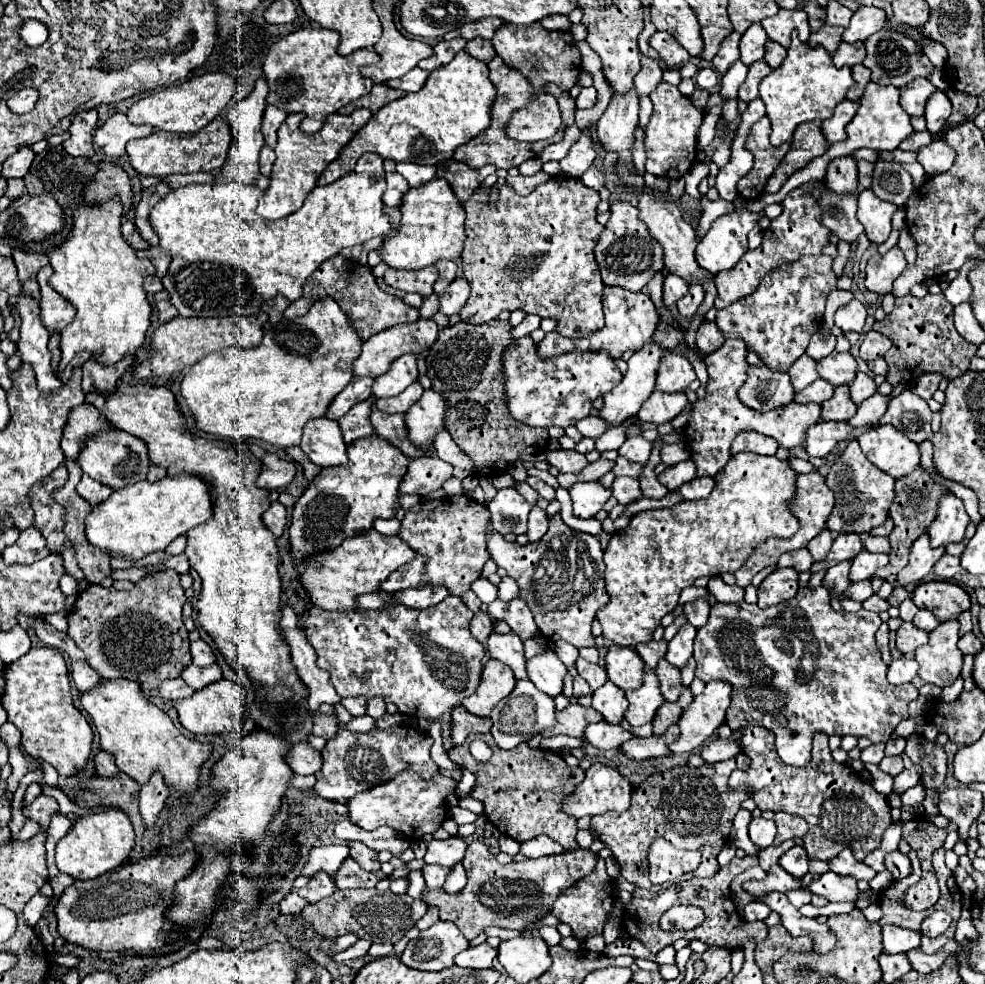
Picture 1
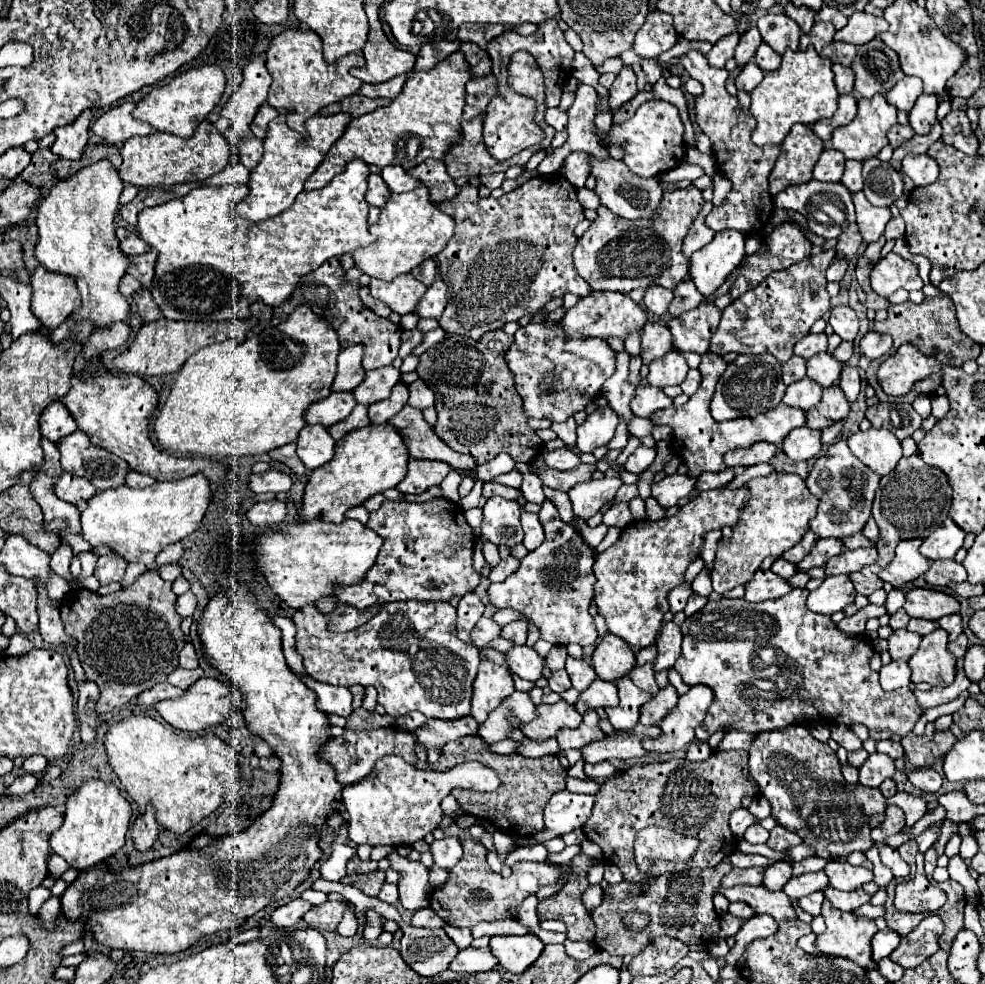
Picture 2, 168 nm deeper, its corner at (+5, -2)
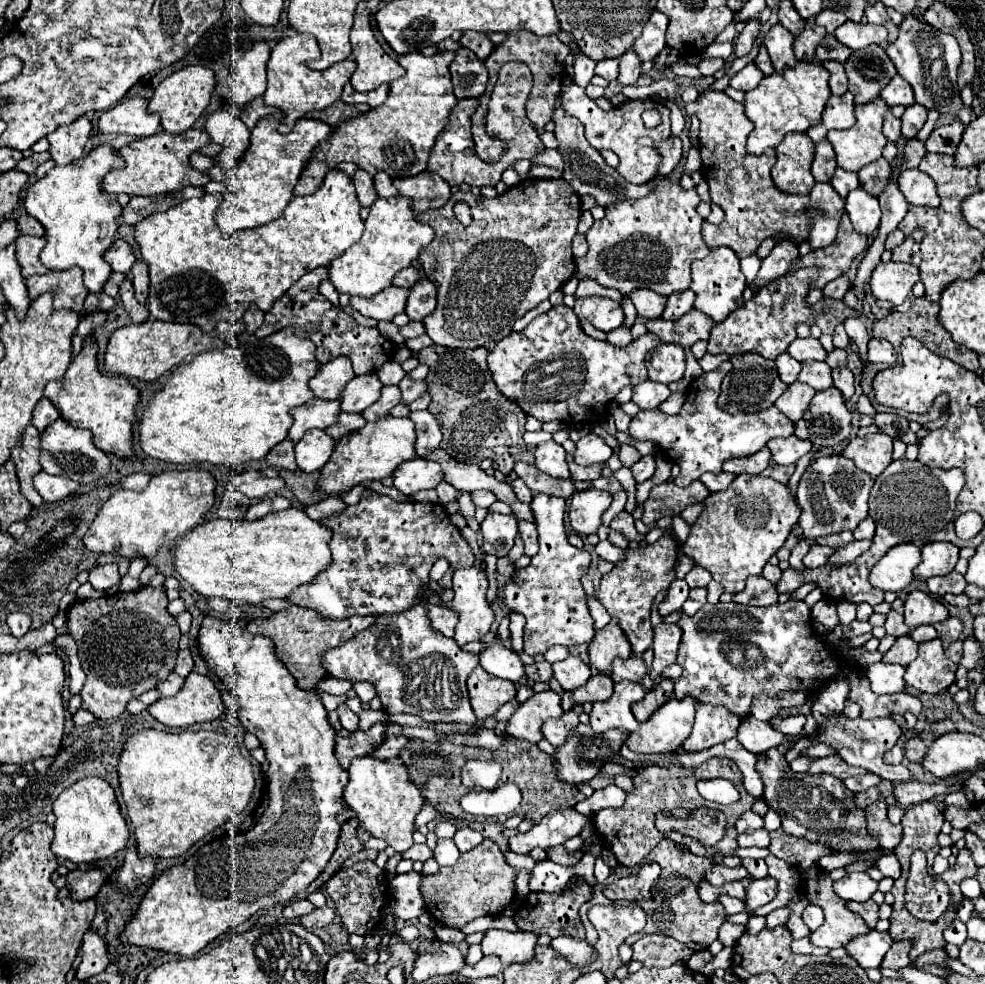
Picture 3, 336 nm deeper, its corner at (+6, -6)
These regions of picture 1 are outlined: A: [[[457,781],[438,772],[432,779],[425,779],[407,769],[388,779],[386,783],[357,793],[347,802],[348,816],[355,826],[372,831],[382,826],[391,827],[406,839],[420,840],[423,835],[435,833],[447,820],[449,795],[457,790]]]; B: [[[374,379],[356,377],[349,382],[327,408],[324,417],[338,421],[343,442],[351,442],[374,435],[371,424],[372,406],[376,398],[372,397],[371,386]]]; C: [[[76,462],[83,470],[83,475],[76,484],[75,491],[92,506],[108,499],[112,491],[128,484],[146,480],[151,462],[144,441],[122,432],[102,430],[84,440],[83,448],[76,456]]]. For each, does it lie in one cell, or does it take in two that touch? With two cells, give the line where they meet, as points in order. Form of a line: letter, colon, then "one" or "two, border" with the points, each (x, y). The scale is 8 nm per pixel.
A: one
B: two, border (371, 396), (358, 402), (337, 420)
C: two, border (83, 473), (85, 472), (92, 478), (107, 484), (113, 490)

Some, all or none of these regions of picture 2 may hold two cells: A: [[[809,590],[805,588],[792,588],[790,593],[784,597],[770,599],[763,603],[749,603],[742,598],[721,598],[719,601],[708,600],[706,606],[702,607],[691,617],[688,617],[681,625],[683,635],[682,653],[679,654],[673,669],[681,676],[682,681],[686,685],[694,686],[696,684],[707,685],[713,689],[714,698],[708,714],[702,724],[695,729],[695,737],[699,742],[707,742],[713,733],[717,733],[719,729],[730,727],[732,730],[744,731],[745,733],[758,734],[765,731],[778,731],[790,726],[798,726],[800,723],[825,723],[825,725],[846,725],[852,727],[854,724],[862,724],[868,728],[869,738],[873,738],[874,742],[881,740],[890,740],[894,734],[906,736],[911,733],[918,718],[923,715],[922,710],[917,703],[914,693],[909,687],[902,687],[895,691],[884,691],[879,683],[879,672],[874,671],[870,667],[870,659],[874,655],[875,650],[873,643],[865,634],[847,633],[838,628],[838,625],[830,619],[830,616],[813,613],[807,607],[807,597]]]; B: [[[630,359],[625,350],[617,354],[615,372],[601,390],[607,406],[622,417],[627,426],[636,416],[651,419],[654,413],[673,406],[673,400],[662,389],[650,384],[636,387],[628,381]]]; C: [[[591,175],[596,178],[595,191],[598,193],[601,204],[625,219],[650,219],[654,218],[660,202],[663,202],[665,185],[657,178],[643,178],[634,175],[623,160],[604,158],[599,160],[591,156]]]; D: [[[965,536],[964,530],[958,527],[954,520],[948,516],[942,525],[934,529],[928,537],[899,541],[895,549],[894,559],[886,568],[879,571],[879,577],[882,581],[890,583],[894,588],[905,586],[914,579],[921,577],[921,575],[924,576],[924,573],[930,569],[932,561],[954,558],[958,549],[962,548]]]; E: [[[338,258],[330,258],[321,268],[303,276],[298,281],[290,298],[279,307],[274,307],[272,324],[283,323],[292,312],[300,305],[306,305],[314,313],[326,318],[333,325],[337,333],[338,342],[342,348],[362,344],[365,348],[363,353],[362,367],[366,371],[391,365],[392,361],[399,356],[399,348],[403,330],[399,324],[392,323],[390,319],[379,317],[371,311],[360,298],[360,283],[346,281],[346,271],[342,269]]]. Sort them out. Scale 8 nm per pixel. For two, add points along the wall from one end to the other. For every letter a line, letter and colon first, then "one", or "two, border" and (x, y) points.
A: one
B: two, border (637, 387), (633, 398), (629, 402), (631, 410), (637, 415)
C: one
D: two, border (923, 538), (918, 549), (931, 561)
E: one

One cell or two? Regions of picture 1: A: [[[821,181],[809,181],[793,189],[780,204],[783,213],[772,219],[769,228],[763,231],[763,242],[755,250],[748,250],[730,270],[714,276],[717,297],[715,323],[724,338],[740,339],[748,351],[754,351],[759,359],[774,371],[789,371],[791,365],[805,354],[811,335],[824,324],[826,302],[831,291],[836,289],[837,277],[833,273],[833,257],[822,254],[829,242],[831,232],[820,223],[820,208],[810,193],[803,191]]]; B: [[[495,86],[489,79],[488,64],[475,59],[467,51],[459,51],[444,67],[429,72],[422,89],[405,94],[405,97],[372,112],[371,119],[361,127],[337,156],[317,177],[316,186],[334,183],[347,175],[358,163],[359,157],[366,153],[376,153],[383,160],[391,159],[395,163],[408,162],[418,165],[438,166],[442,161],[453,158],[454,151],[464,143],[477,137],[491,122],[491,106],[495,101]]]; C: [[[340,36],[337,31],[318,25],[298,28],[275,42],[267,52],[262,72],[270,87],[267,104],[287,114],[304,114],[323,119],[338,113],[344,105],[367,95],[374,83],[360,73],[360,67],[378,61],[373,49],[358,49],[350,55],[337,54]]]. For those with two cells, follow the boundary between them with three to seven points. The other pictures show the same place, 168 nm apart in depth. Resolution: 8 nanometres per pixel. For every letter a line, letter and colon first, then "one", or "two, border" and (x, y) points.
A: two, border (821, 254), (803, 255), (791, 262), (775, 266), (749, 294), (717, 309)
B: one
C: one

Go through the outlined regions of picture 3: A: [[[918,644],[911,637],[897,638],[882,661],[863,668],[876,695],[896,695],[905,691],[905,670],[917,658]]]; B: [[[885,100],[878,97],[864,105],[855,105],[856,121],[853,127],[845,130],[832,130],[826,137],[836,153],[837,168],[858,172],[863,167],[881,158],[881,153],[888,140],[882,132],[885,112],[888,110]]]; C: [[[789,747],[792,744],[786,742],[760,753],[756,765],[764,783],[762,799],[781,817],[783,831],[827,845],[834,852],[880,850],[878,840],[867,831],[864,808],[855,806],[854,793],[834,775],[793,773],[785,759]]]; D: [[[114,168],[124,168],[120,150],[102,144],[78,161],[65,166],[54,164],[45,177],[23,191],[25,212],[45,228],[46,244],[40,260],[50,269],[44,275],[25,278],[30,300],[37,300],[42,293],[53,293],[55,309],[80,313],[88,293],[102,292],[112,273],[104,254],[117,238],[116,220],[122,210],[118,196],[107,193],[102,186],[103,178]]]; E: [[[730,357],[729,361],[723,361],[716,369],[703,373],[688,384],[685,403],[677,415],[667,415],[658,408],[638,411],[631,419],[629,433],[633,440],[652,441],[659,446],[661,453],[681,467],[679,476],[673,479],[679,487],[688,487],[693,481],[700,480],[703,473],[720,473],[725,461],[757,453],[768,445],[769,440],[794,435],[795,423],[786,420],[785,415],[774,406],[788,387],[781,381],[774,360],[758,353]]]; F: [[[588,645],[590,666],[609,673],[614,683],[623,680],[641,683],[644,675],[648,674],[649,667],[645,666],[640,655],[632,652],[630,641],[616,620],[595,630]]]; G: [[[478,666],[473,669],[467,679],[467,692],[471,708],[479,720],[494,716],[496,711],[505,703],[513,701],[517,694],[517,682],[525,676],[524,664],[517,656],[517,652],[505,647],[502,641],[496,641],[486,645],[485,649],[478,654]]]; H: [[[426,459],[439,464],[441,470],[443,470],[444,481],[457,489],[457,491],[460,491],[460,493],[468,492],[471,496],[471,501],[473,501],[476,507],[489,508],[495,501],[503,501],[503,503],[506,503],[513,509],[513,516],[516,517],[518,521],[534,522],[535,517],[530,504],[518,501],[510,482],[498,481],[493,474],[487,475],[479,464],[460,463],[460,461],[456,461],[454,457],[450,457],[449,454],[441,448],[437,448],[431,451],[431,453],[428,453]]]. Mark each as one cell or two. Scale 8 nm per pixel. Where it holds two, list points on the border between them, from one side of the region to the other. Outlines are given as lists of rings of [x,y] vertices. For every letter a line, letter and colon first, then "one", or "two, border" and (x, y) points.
A: two, border (882, 661), (901, 664), (905, 668)
B: one
C: one
D: two, border (50, 270), (63, 270), (76, 265), (82, 272), (84, 286), (90, 291)
E: two, border (730, 360), (731, 368), (720, 384), (717, 404), (731, 413), (754, 412), (773, 406)
F: two, border (632, 652), (626, 658), (617, 657), (610, 664), (609, 672)
G: two, border (478, 666), (480, 665), (487, 672), (510, 680), (515, 684)
H: two, border (469, 493), (475, 489), (486, 489), (496, 500)

